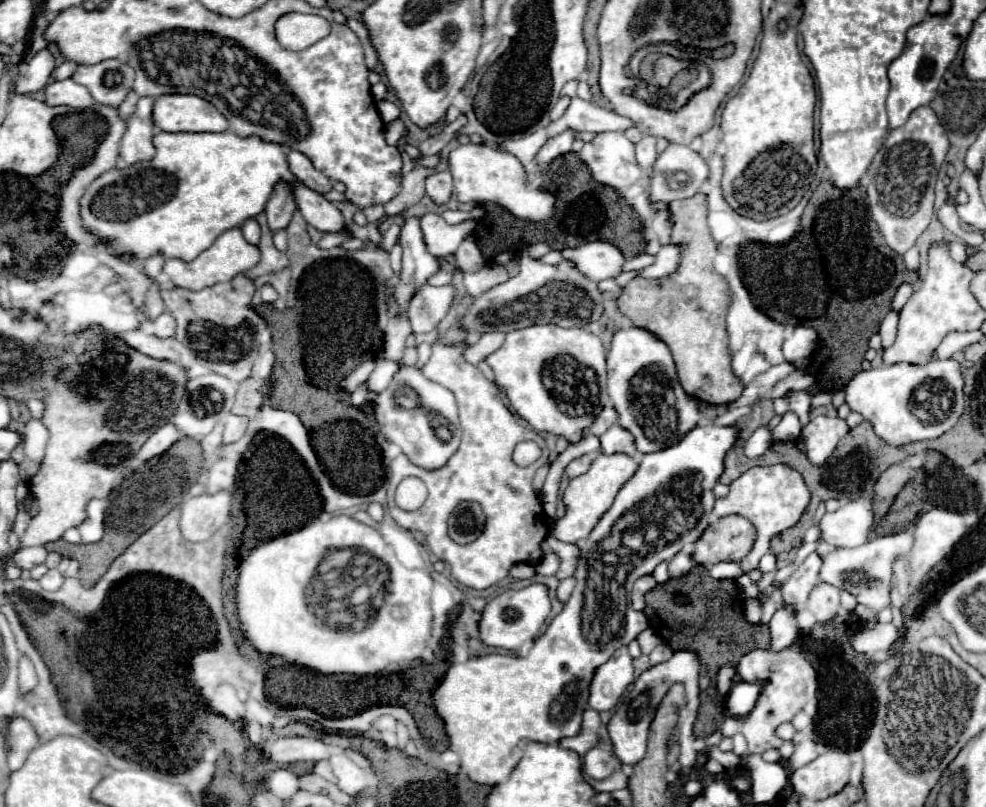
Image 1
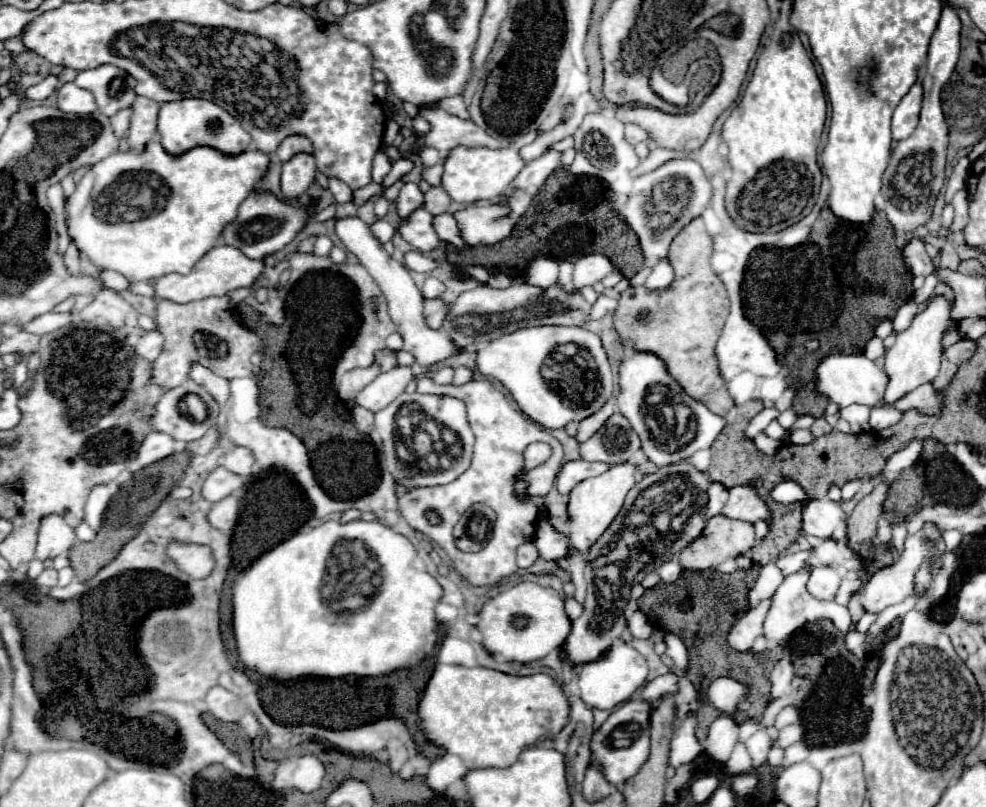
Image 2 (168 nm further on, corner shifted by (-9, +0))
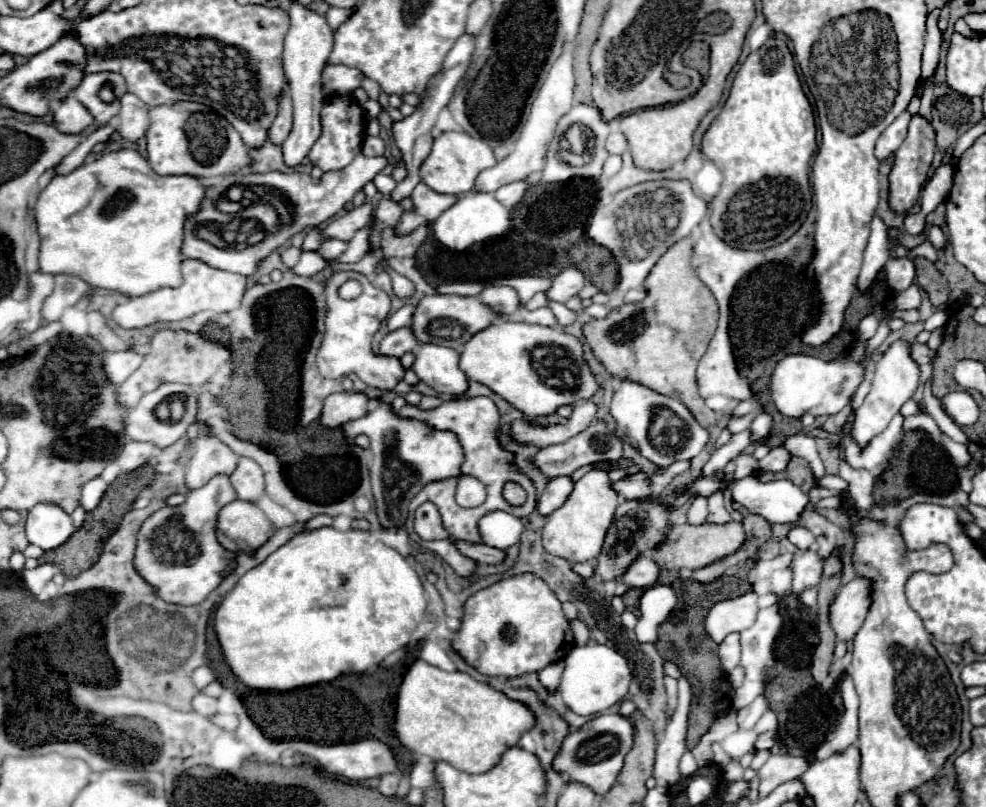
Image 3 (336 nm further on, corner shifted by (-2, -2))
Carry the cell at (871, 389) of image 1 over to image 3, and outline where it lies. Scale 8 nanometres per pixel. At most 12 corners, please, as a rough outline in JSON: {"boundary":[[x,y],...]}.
{"boundary":[[786,356],[770,378],[788,418],[840,412],[864,378],[852,358]]}

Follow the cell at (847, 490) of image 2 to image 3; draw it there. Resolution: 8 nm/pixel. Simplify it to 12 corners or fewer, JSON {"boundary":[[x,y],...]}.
{"boundary":[[896,414],[888,428],[864,450],[846,446],[852,468],[878,468],[902,438],[904,416]]}

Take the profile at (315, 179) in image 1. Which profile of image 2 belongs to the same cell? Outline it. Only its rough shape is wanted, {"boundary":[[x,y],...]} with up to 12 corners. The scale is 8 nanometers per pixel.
{"boundary":[[289,136],[277,148],[277,158],[287,162],[293,154],[313,154],[305,136]]}

